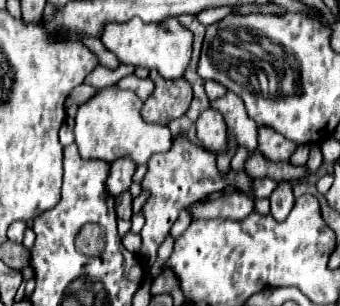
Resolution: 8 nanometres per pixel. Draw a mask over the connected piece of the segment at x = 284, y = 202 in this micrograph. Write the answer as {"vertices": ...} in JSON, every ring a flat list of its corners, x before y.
{"vertices":[[280,181,276,191,270,195,270,215,276,221,284,221,288,217,288,213,294,207,294,195,292,195,292,187,286,181]]}

